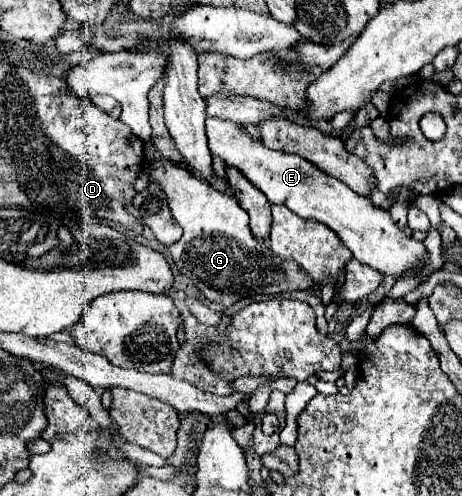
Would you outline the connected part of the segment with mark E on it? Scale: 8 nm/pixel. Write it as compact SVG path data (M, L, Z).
M208 117L205 129L213 155L219 155L227 165L241 169L243 175L265 193L269 203L281 203L295 215L303 219L315 219L333 229L359 263L399 279L429 255L423 241L415 241L403 229L399 229L389 211L373 205L369 197L353 193L345 183L329 177L303 157L267 149L263 143L251 139L237 123L231 121L227 123L224 119Z

